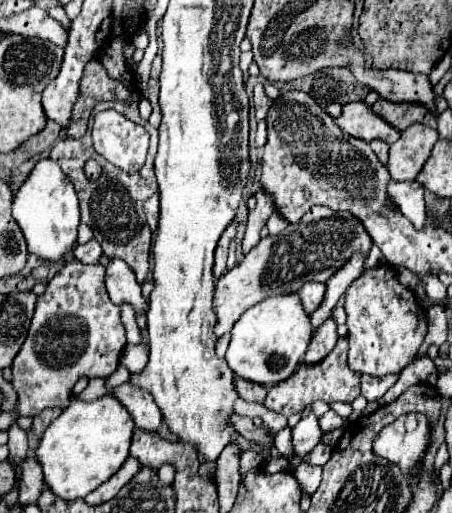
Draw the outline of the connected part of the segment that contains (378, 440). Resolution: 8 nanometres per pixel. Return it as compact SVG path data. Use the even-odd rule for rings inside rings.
M421 413L401 415L397 421L381 429L381 433L373 441L373 451L387 461L393 461L409 473L415 463L421 461L425 449L431 441L429 421Z

